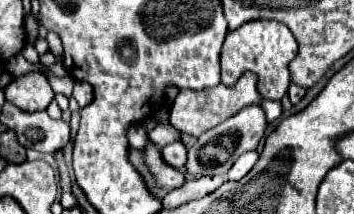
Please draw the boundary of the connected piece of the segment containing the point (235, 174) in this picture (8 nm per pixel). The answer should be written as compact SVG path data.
M257 151L243 153L243 155L233 163L233 167L229 169L227 177L229 177L231 181L239 181L241 177L245 177L245 175L253 169L253 165L257 163L257 159L259 159L259 153L257 153Z

